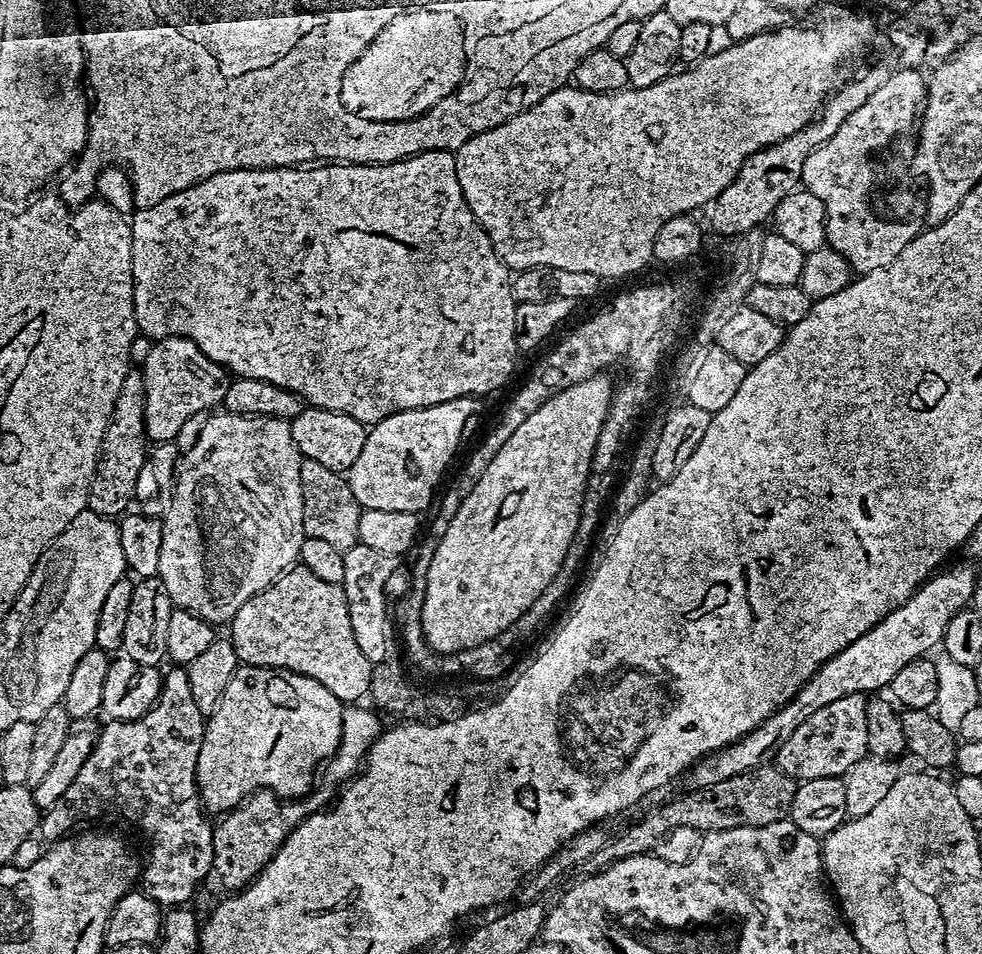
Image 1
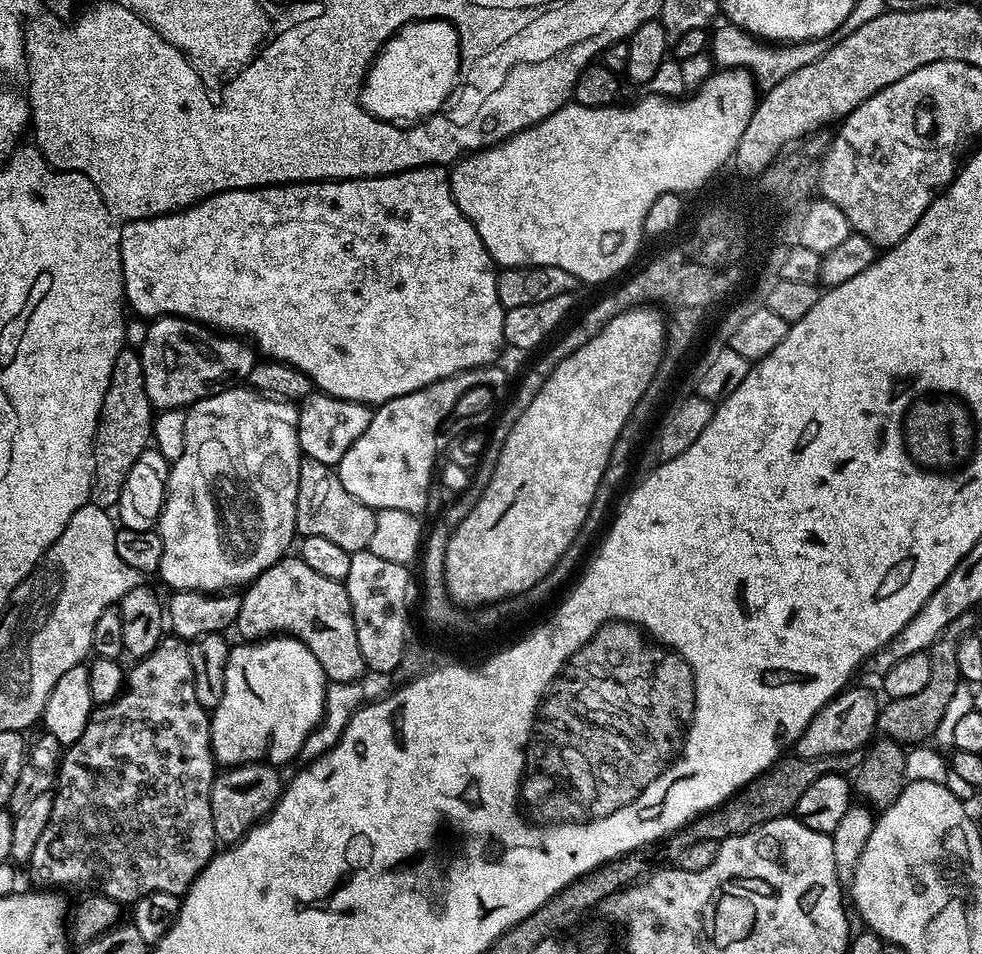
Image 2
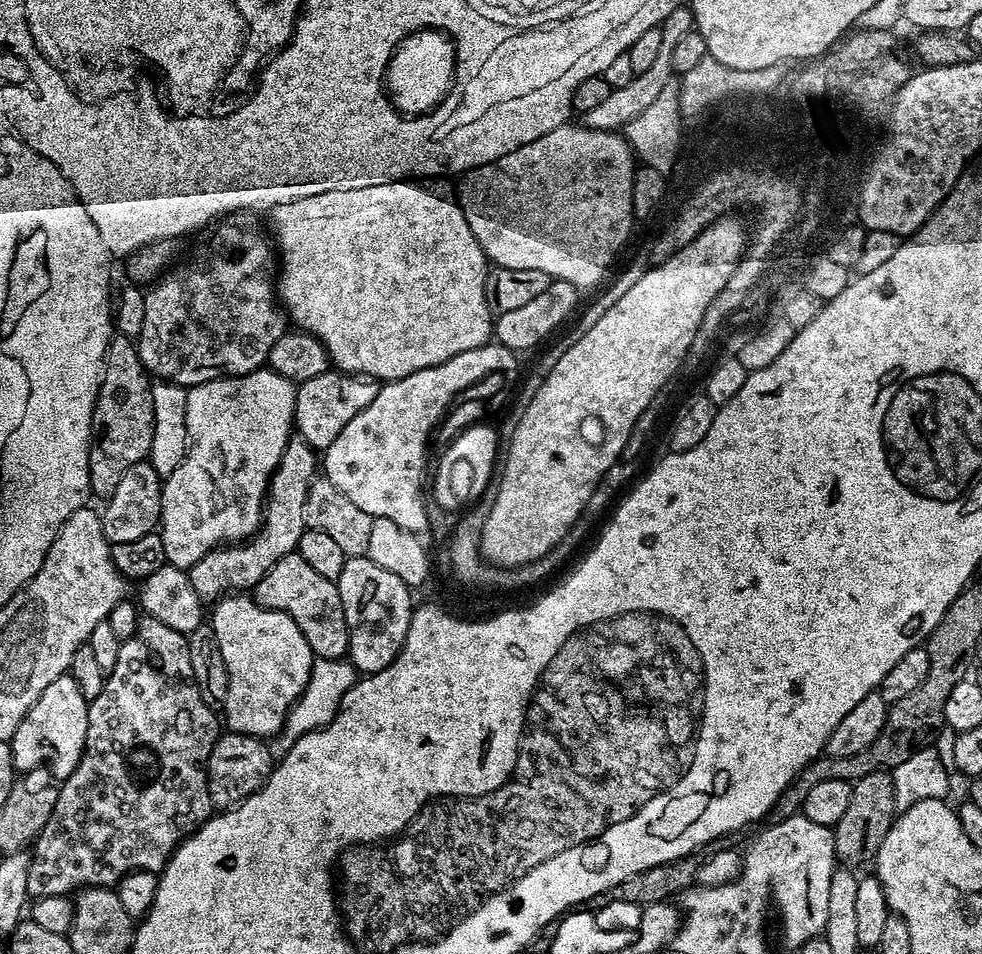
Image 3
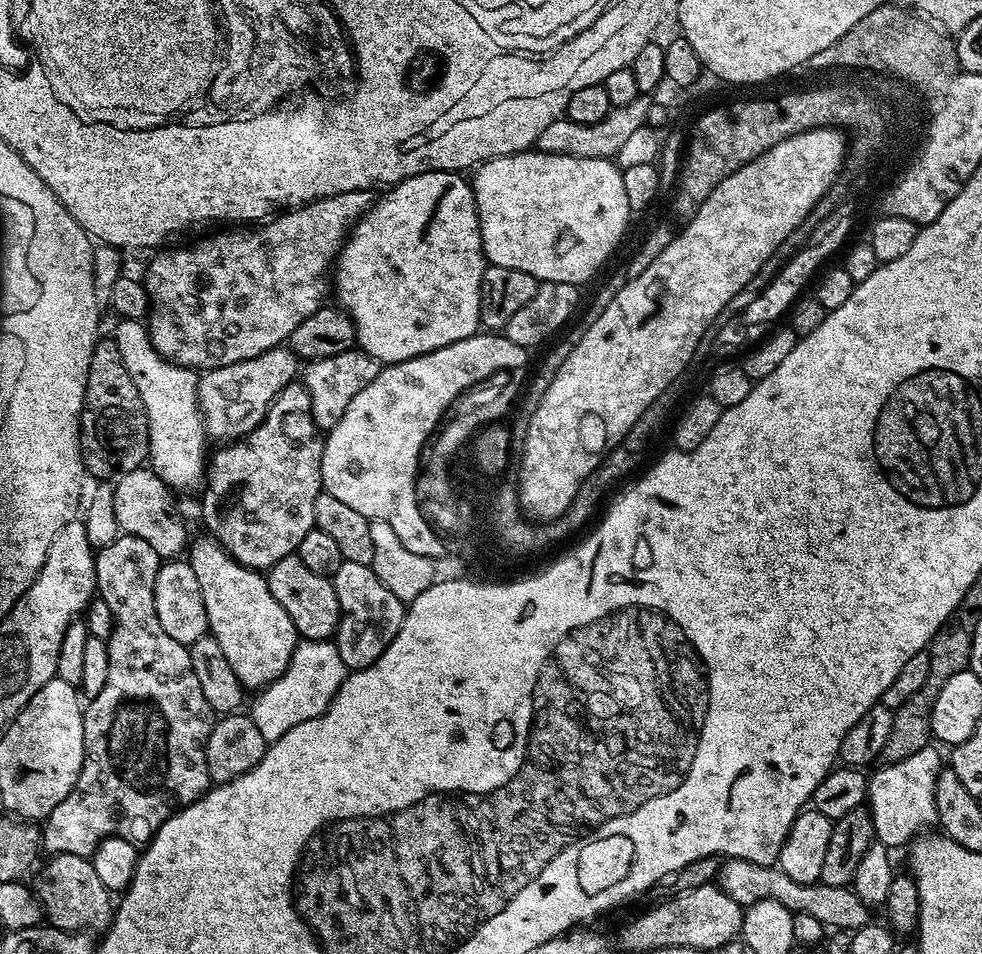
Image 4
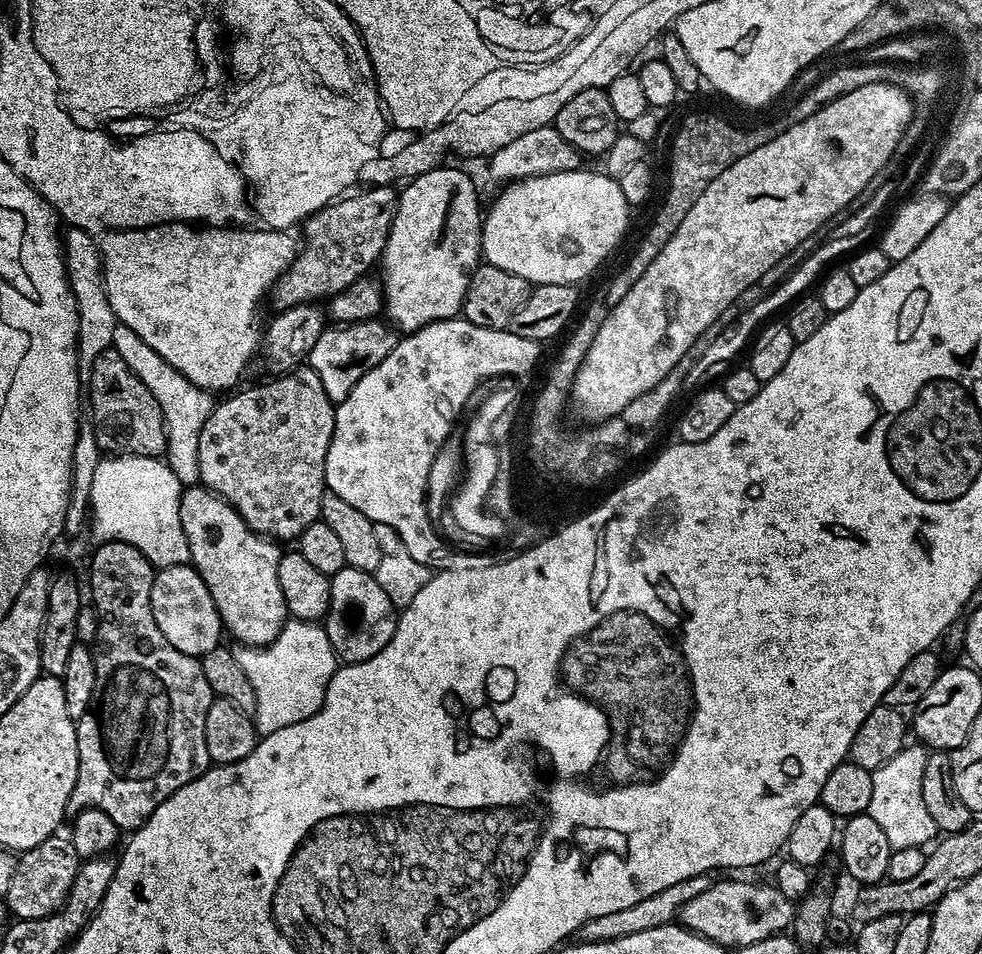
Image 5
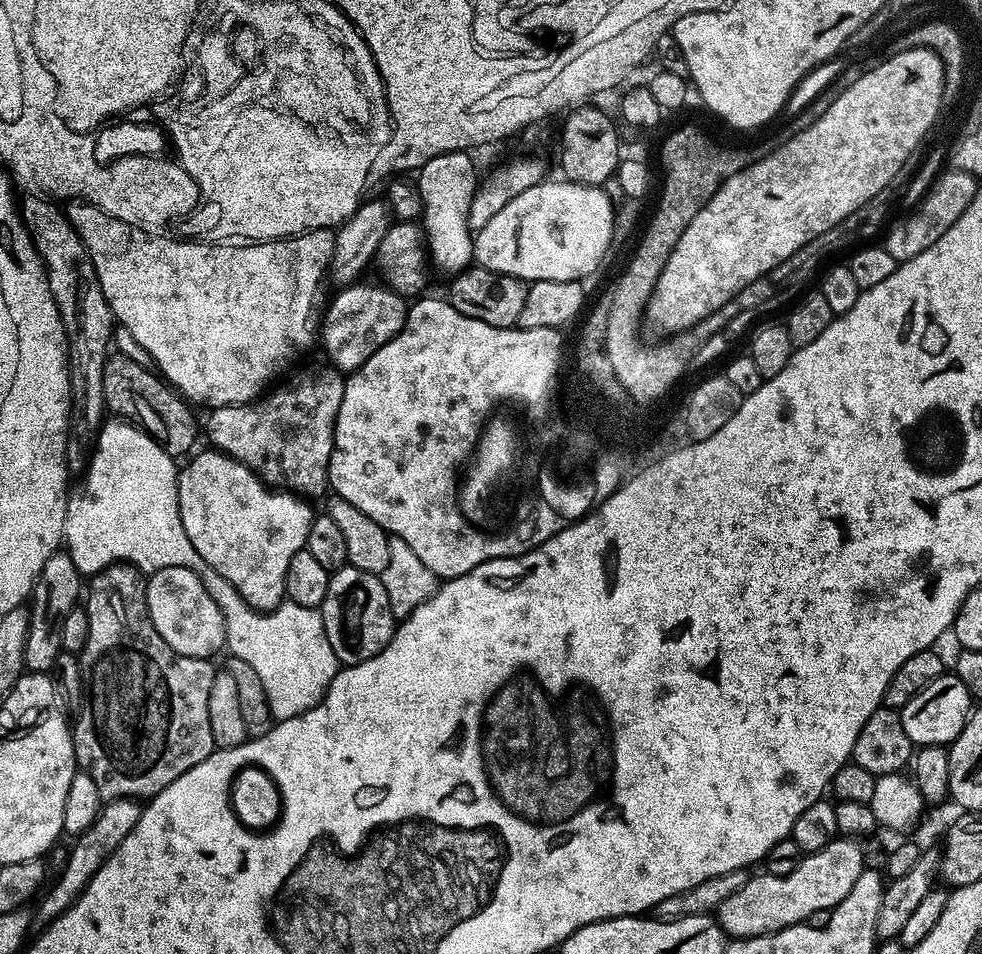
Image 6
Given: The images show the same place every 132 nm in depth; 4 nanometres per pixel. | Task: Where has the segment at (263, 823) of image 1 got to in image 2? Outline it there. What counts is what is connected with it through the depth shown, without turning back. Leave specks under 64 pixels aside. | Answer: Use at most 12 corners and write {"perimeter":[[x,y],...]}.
{"perimeter":[[270,764],[217,771],[214,834],[237,844],[280,800]]}

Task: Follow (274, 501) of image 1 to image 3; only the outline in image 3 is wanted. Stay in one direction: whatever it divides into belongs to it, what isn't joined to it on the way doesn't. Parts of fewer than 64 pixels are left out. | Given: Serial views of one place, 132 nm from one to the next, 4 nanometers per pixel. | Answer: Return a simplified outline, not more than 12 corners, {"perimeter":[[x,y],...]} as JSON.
{"perimeter":[[268,366],[188,388],[164,558],[247,542],[294,435]]}

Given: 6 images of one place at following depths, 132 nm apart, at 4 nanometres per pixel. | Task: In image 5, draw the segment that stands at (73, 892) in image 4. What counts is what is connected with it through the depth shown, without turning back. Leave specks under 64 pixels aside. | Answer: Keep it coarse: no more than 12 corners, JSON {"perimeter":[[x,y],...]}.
{"perimeter":[[71,837],[23,851],[4,897],[19,920],[64,906],[81,863]]}

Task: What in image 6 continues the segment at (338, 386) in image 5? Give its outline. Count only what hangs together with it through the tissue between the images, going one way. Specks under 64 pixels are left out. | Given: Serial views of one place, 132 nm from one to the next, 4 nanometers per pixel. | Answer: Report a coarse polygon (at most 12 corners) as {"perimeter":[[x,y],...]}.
{"perimeter":[[383,283],[339,289],[322,316],[327,363],[358,371],[404,329]]}

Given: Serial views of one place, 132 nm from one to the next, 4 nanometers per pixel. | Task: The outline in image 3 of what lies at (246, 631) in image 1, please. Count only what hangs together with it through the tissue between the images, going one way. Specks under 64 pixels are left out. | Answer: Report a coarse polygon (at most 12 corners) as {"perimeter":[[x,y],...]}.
{"perimeter":[[291,552],[254,589],[302,630],[313,657],[348,655],[336,582]]}

